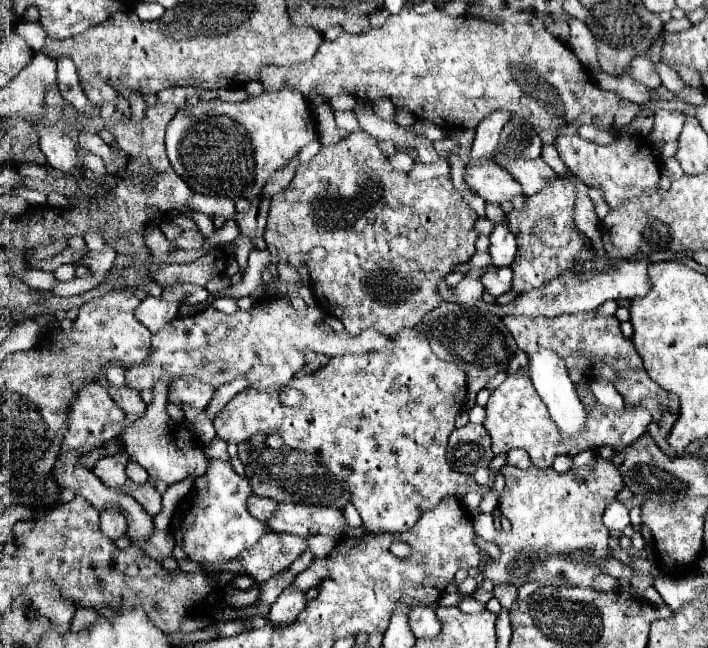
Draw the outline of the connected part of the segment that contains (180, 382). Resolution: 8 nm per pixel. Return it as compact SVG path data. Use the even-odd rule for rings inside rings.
M198 377L174 379L168 393L170 403L176 403L176 405L184 403L196 409L206 409L212 397L214 397L214 387L202 383Z

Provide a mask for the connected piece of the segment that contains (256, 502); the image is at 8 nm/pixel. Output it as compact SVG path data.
M252 495L248 499L248 511L250 511L250 515L256 517L256 519L260 519L260 521L266 521L272 515L272 511L276 509L276 505L278 503L274 499L258 497L258 495Z

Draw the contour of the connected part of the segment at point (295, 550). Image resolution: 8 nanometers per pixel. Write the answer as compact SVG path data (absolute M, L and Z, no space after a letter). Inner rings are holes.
M268 531L252 549L244 551L238 561L256 583L261 583L290 567L306 549L306 537Z

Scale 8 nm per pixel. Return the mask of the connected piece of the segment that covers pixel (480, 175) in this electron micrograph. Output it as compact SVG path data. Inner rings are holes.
M470 161L466 165L464 181L476 195L490 203L512 201L512 197L522 195L520 185L512 181L512 177L492 161L488 161L488 165L484 165L484 161L482 163Z

